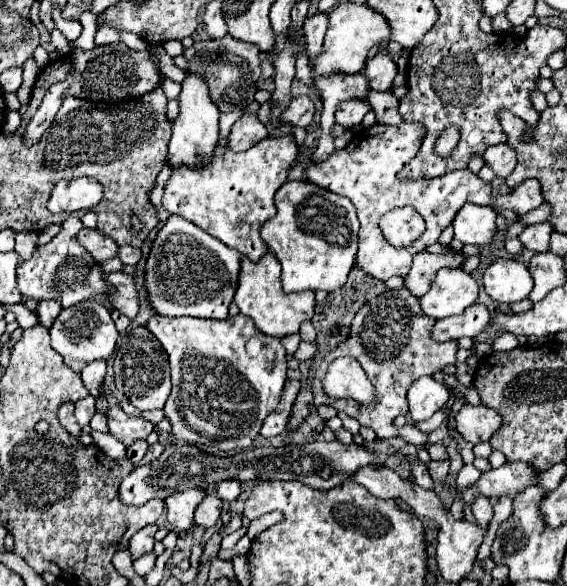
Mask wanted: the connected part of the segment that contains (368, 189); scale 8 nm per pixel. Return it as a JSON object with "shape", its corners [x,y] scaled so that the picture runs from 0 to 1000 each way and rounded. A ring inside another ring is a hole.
{"shape":[[[713,206],[702,215],[656,213],[646,220],[635,220],[621,241],[582,265],[578,275],[564,282],[547,282],[540,288],[540,305],[582,323],[586,329],[614,336],[631,363],[635,374],[635,398],[631,398],[631,439],[628,452],[635,452],[649,469],[667,473],[674,480],[695,473],[695,469],[720,469],[727,439],[737,428],[748,428],[751,422],[765,418],[780,398],[794,384],[794,377],[804,370],[815,350],[822,346],[840,346],[840,350],[861,350],[871,357],[892,357],[910,367],[924,367],[945,353],[956,350],[959,336],[952,326],[952,316],[945,316],[945,305],[928,305],[924,312],[910,316],[899,329],[871,336],[868,333],[868,316],[850,309],[840,295],[829,288],[808,288],[797,292],[794,299],[780,299],[769,305],[705,305],[702,295],[713,288],[713,282],[721,278],[739,258],[744,234],[751,220],[737,208],[720,210]],[[727,350],[751,377],[751,394],[748,404],[741,404],[727,422],[720,425],[702,425],[702,428],[681,428],[681,411],[670,398],[667,374],[695,357],[695,353],[713,353]]]}

